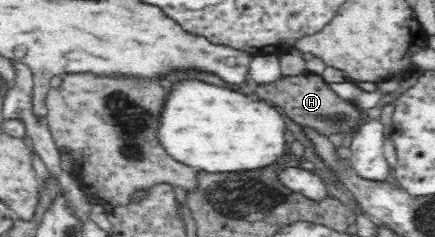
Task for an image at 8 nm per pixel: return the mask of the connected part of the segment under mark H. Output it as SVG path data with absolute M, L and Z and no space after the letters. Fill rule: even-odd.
M310 71L285 78L281 76L269 84L258 84L253 98L269 100L271 104L283 108L289 118L301 127L315 129L326 137L337 134L337 132L350 132L363 117L363 112L359 111L353 103L344 101L334 90L331 90L329 83L325 82L321 75Z

